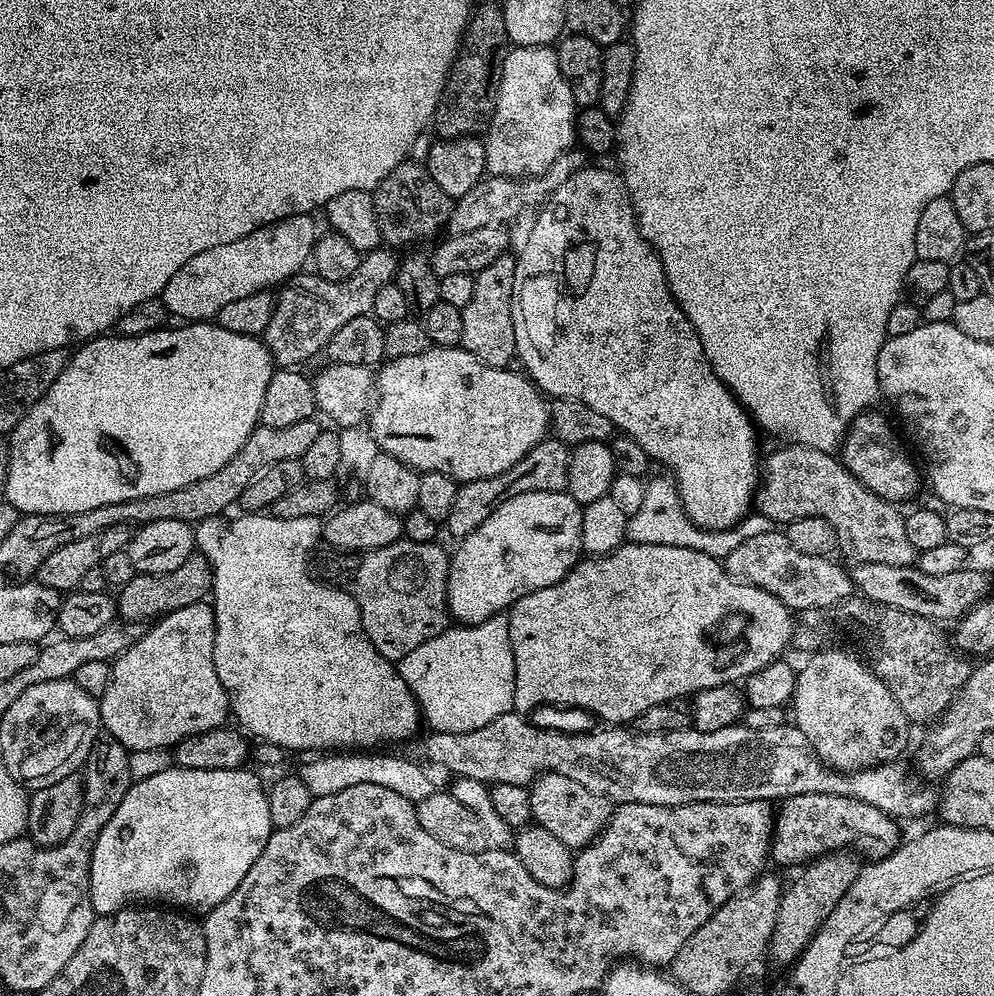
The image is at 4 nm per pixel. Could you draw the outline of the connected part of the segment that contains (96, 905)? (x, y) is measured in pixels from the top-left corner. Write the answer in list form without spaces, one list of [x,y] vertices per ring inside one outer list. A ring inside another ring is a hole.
[[[173,766],[162,770],[162,774],[154,774],[154,778],[135,781],[129,788],[126,798],[122,798],[118,810],[114,810],[110,822],[106,822],[102,834],[98,834],[98,842],[92,851],[88,899],[92,901],[93,913],[96,916],[109,916],[115,912],[120,912],[123,908],[139,905],[141,902],[151,902],[156,906],[171,906],[176,910],[192,910],[188,908],[211,910],[217,908],[226,898],[230,898],[230,894],[234,894],[234,890],[238,890],[242,878],[246,878],[250,866],[254,866],[258,854],[262,854],[266,842],[274,831],[265,785],[260,785],[259,778],[248,771],[247,767],[235,768],[234,770],[190,770],[189,768]]]

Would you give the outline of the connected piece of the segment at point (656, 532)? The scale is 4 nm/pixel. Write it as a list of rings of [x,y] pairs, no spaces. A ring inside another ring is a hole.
[[[652,480],[644,488],[644,493],[640,496],[640,505],[632,512],[626,520],[626,536],[634,544],[654,544],[666,546],[682,546],[690,550],[698,550],[707,556],[723,558],[738,546],[745,536],[753,536],[755,532],[761,531],[762,524],[759,519],[743,521],[744,530],[740,526],[731,526],[729,528],[699,528],[691,518],[684,513],[684,505],[679,502],[673,502],[668,508],[668,491],[674,488],[673,481]]]

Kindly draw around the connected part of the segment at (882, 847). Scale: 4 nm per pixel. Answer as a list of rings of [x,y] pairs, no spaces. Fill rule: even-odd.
[[[810,793],[787,797],[781,804],[784,805],[775,813],[772,830],[770,860],[773,865],[803,865],[813,858],[837,850],[865,852],[869,861],[882,860],[894,854],[902,843],[901,825],[882,810],[875,809],[864,801]]]

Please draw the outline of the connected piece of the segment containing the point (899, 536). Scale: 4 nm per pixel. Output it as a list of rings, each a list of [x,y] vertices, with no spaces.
[[[789,443],[780,446],[777,452],[763,457],[762,467],[758,472],[760,485],[754,488],[754,504],[760,507],[761,517],[769,516],[772,520],[787,522],[797,520],[803,516],[817,516],[826,518],[830,526],[834,526],[837,549],[849,556],[849,561],[869,564],[882,562],[890,566],[908,566],[913,563],[914,556],[908,553],[910,542],[906,542],[903,515],[898,511],[895,503],[883,500],[878,494],[871,492],[866,485],[854,478],[848,468],[831,451],[822,448],[805,448],[803,444]]]

